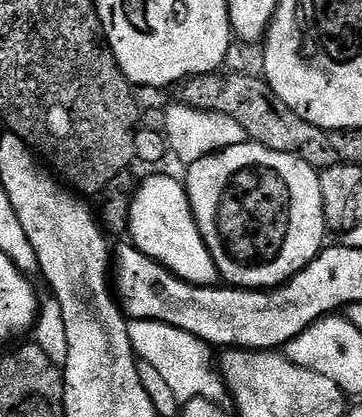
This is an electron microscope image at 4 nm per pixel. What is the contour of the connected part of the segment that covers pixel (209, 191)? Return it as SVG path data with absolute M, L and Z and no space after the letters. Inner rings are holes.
M247 142L200 158L189 165L187 172L190 173L184 176L184 187L194 223L210 252L217 275L221 279L223 276L227 285L267 290L276 288L307 268L322 251L322 239L328 233L328 225L324 198L320 194L320 172L308 162L292 154L268 150L262 144Z

